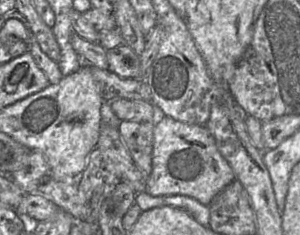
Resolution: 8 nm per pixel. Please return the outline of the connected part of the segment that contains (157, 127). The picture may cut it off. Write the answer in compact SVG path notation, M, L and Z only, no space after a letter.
M158 108L156 119L152 122L152 170L146 180L146 193L152 196L185 195L208 206L217 193L236 179L231 166L220 154L213 136L205 127L164 116Z

